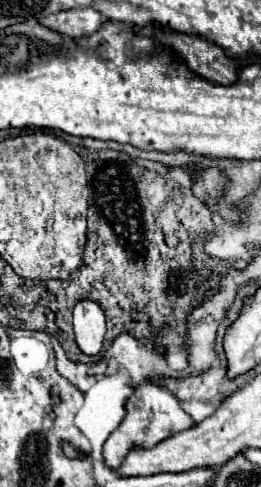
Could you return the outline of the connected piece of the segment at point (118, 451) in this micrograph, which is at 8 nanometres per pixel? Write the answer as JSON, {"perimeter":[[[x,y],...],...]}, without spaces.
{"perimeter":[[[144,384],[144,386],[140,386],[138,390],[132,392],[132,396],[130,396],[128,402],[126,402],[126,416],[124,416],[120,428],[118,428],[116,432],[112,432],[110,438],[108,438],[106,444],[104,444],[104,464],[106,464],[108,468],[116,470],[116,468],[120,466],[122,458],[128,454],[128,450],[130,450],[134,444],[138,444],[138,446],[154,446],[156,442],[162,442],[164,438],[170,438],[172,434],[178,434],[180,430],[188,430],[188,428],[196,426],[196,422],[182,410],[178,398],[176,398],[174,394],[172,394],[172,396],[170,396],[170,394],[172,394],[172,392],[170,392],[168,388],[162,388],[162,386],[158,386],[158,384]]]}

